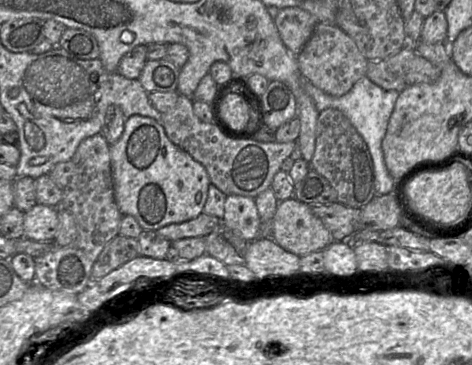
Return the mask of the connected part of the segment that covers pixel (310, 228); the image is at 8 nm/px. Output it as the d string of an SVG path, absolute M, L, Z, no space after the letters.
M294 197L279 202L271 221L271 237L284 250L299 257L323 251L333 242L311 206Z

